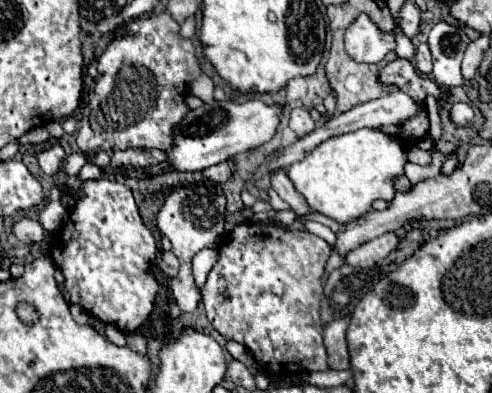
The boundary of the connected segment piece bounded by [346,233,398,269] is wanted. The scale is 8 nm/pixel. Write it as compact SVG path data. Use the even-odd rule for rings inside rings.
M384 233L384 235L378 235L376 239L370 239L366 241L364 245L352 249L346 259L348 259L348 265L352 267L372 267L376 265L378 261L382 261L390 251L394 251L398 245L398 237L394 233Z

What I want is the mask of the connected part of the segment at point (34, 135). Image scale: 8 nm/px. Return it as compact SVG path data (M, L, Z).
M36 127L36 129L32 129L32 131L28 131L26 135L22 135L20 139L18 139L18 145L24 145L24 143L44 143L44 141L48 141L48 131L44 129L44 127Z

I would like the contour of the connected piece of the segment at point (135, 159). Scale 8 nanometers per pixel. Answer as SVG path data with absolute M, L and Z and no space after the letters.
M126 149L114 151L110 157L112 167L152 167L152 163L162 163L166 151L158 149Z

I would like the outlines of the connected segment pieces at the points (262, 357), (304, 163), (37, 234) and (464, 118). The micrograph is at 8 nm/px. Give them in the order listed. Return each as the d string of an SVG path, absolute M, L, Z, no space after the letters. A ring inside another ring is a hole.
M242 223L238 225L226 243L218 247L220 259L208 273L202 287L202 303L206 307L208 321L224 337L242 343L254 359L274 375L296 373L296 371L328 371L328 353L324 347L324 323L320 319L320 295L324 293L326 279L322 279L328 249L320 249L318 237L308 231L288 231L280 225L264 223ZM226 287L228 299L222 297Z
M360 129L326 139L286 173L314 211L340 223L350 223L364 217L376 199L394 199L394 181L404 173L406 163L406 147L398 135L380 129Z
M24 217L20 221L16 221L14 225L14 235L22 241L22 243L40 243L44 237L46 237L46 229L36 221L36 219L30 219L30 217Z
M454 103L450 109L450 119L456 127L468 127L474 121L474 107L470 103Z

